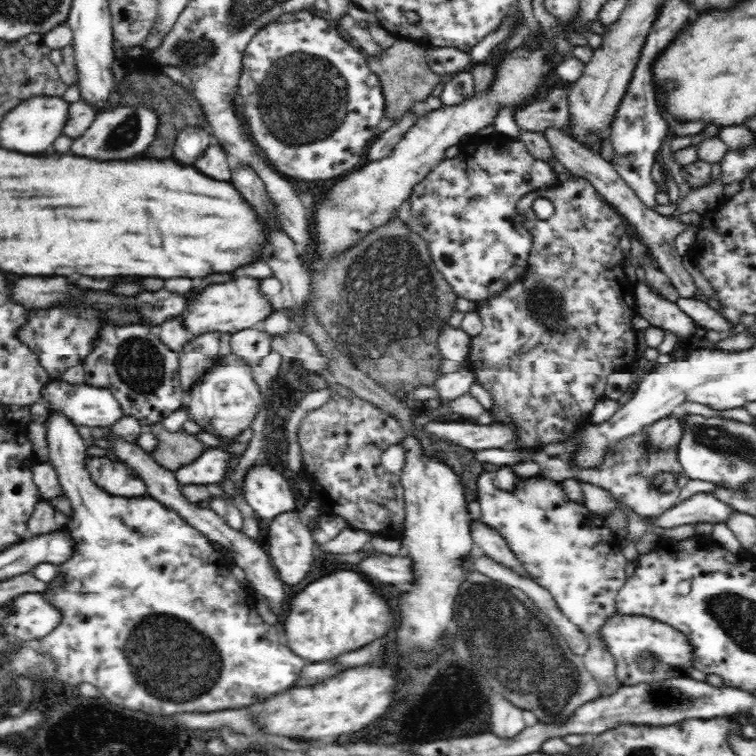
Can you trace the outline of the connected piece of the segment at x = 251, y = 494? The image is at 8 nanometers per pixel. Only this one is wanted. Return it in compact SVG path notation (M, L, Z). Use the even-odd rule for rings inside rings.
M258 466L248 474L243 484L243 496L255 512L254 516L271 522L284 512L294 512L296 498L290 483L290 480L284 480L282 473L278 474L268 466Z

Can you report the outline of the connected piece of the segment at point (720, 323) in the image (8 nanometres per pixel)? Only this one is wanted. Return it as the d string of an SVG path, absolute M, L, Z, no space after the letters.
M682 298L677 301L678 308L686 314L696 327L706 331L718 332L722 336L732 336L737 324L729 322L719 312L714 311L708 302L704 303L695 298Z

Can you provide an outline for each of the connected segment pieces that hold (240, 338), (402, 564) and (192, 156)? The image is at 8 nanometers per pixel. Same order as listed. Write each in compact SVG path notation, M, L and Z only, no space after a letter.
M261 327L246 328L231 335L231 352L250 367L256 367L272 352L272 338Z
M372 550L370 558L364 558L357 564L360 564L364 574L386 584L410 584L414 576L414 571L410 570L410 559L402 557L400 553L392 556Z
M190 125L175 138L174 158L184 164L192 164L210 146L210 130L200 125Z

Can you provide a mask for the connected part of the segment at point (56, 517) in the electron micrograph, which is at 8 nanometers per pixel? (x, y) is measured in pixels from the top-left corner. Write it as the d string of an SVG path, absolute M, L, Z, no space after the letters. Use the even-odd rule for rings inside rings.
M42 498L36 504L32 516L27 522L27 530L34 535L48 534L54 531L62 531L68 524L70 517L58 511L50 501Z

